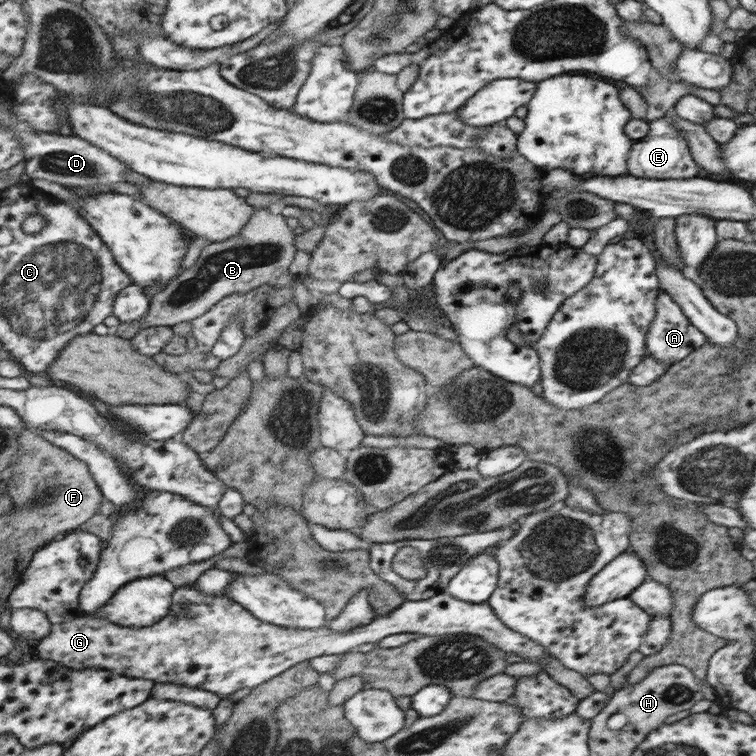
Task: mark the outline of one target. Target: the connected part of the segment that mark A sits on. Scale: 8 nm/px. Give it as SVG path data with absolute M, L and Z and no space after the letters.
M660 290L660 295L656 298L656 317L652 320L651 328L648 328L647 335L647 356L654 357L668 366L686 359L691 352L698 350L707 342L704 335L696 325L691 323L686 313L676 304L676 301L665 290Z

